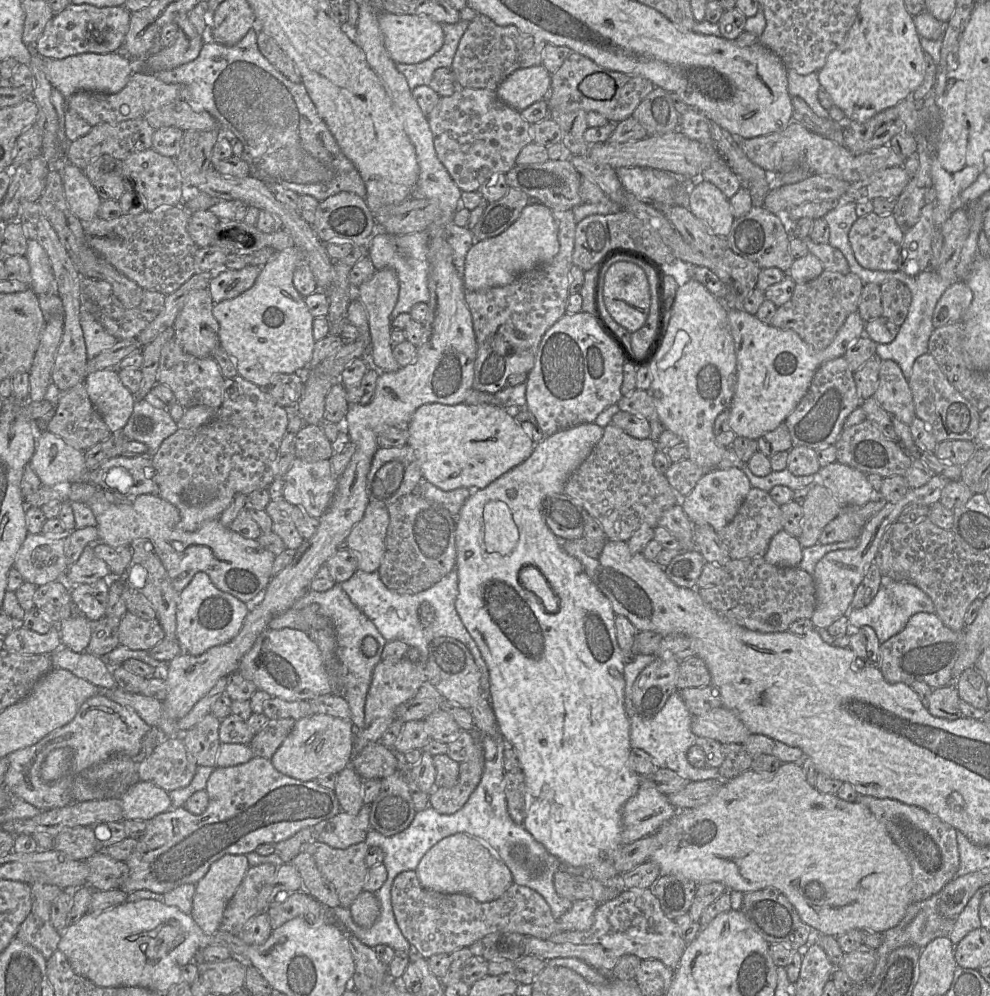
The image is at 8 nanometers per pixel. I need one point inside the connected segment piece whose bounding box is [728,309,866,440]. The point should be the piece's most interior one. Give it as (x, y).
(775, 367)

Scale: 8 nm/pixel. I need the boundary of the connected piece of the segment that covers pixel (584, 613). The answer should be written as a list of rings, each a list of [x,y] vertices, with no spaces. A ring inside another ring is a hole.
[[[594,422],[560,430],[547,436],[542,442],[536,443],[532,454],[523,463],[501,475],[485,488],[472,491],[456,516],[455,567],[458,576],[458,594],[455,608],[486,662],[490,680],[490,703],[497,720],[500,737],[507,746],[516,750],[520,770],[525,777],[528,807],[522,825],[538,843],[561,862],[568,866],[583,868],[583,872],[588,872],[593,879],[607,887],[615,888],[615,877],[622,875],[615,868],[616,855],[622,847],[622,809],[626,801],[640,788],[640,776],[633,772],[628,765],[631,747],[629,742],[630,724],[624,708],[625,659],[618,646],[614,622],[615,613],[610,601],[590,580],[580,561],[564,551],[561,541],[548,528],[541,514],[542,501],[547,496],[564,492],[566,481],[588,457],[602,438],[603,433],[604,428]],[[528,568],[537,569],[544,577],[552,592],[551,596],[548,596],[547,592],[537,586],[537,574]]]

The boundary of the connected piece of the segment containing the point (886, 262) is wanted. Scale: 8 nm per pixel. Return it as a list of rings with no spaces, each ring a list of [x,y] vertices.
[[[874,212],[859,217],[849,232],[849,241],[858,263],[869,270],[900,271],[901,249],[904,232],[897,224],[893,213],[878,215]]]

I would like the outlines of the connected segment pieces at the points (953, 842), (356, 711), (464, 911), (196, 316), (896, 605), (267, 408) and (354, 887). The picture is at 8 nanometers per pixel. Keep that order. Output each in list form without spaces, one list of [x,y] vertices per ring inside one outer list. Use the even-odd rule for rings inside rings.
[[[858,795],[856,802],[862,803],[872,812],[905,854],[912,870],[912,903],[930,898],[953,880],[959,868],[956,829],[920,807],[907,805],[894,799]]]
[[[338,583],[324,592],[309,589],[290,609],[273,618],[268,628],[275,630],[292,628],[306,632],[308,623],[303,619],[301,611],[313,603],[319,606],[318,614],[328,617],[334,625],[337,641],[336,654],[344,667],[342,695],[347,700],[351,710],[350,720],[353,723],[351,731],[353,736],[355,736],[359,732],[359,728],[362,728],[364,725],[366,697],[371,684],[372,673],[375,666],[382,661],[381,655],[387,640],[380,634],[374,623],[352,603],[349,596]],[[366,636],[372,636],[377,641],[378,648],[374,656],[366,656],[362,652],[362,641]]]
[[[410,870],[399,873],[394,879],[391,903],[402,934],[426,959],[435,954],[452,954],[495,932],[519,933],[539,939],[561,932],[546,900],[531,888],[516,883],[498,899],[479,902],[462,893],[445,894],[425,889],[416,871]]]
[[[209,287],[195,291],[187,299],[176,316],[173,327],[175,338],[184,352],[198,358],[213,357],[214,349],[220,345],[219,323],[213,315],[213,300]]]
[[[882,577],[881,586],[873,600],[863,608],[851,608],[848,612],[849,631],[859,630],[862,626],[871,626],[880,643],[883,643],[902,631],[910,617],[916,613],[935,613],[932,599],[919,587],[907,583],[897,582]]]
[[[239,374],[225,378],[223,402],[215,418],[197,428],[178,429],[161,443],[152,456],[157,495],[179,510],[178,528],[193,532],[205,521],[218,519],[237,493],[248,496],[255,490],[267,488],[274,480],[273,463],[287,425],[285,407],[266,392],[266,387],[259,387]]]
[[[312,839],[301,846],[300,852],[307,852],[312,855],[320,872],[334,885],[340,906],[350,908],[354,900],[363,891],[364,883],[368,877],[369,868],[365,863],[368,849],[369,846],[365,841],[351,845],[346,849],[336,849]]]

